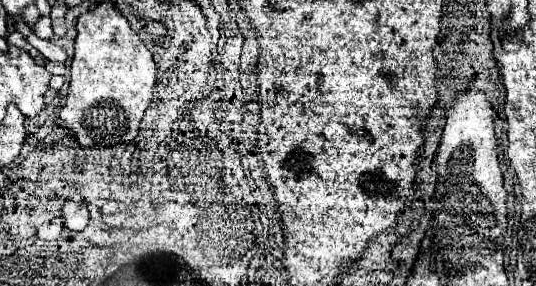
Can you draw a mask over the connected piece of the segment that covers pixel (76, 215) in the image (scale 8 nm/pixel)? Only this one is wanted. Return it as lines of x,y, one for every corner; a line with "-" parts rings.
65,201
63,205
63,221
71,231
81,231
89,221
89,211
85,201

